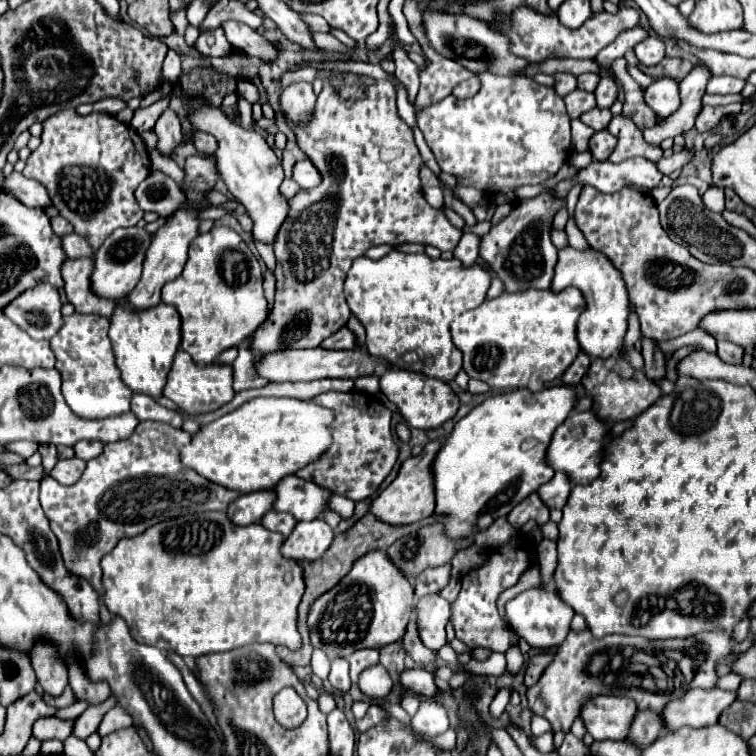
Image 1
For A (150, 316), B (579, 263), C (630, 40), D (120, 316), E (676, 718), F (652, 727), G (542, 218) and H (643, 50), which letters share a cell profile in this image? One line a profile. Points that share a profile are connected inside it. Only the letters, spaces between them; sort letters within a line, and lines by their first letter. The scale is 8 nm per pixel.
A D
B
C
E
F
G
H

